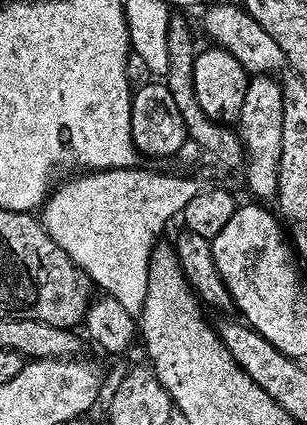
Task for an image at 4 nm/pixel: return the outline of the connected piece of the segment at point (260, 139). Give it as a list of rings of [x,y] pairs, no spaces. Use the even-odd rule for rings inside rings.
[[[257,73],[249,80],[249,88],[243,97],[241,114],[239,116],[239,129],[242,141],[246,150],[247,185],[250,191],[261,201],[274,200],[280,194],[280,166],[281,157],[284,151],[284,130],[285,130],[285,92],[280,82],[276,83],[273,77],[265,73]]]

